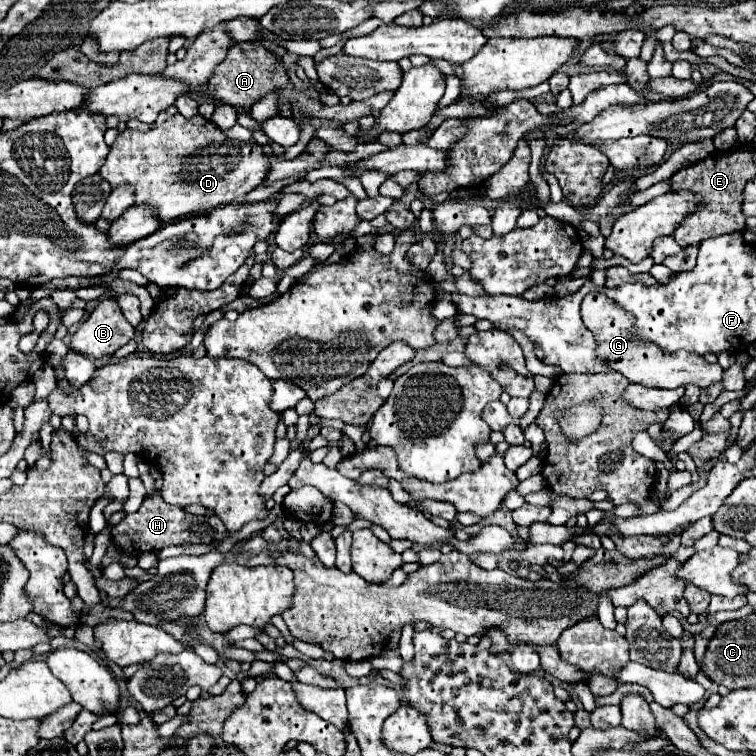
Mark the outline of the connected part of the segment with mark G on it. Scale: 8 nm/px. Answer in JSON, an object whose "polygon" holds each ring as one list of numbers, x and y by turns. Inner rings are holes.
{"polygon":[[601,292,587,294,583,298,581,314,585,326,593,332,597,340,597,358,615,372,621,372,633,384,643,384,651,388,679,388,695,384,699,388,707,388,715,382,721,382,723,378,723,368,719,364,709,364,703,356,697,356,695,352,669,352,661,350,649,340,643,342,635,332,635,316]]}

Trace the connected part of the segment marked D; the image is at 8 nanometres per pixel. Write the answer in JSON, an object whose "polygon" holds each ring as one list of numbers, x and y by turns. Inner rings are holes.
{"polygon":[[181,114,169,116,161,126,151,128,149,132,131,130,125,128,119,132,117,140,111,146,111,152,107,156,107,162,99,170,99,174,115,188,123,184,131,184,135,188,135,202,137,204,151,204,157,212,161,222,171,222,175,218,185,218,187,214,207,214,209,210,241,202,247,192,257,188,269,174,269,160,257,142,239,142,229,140,211,120,205,120,201,116,185,118]]}

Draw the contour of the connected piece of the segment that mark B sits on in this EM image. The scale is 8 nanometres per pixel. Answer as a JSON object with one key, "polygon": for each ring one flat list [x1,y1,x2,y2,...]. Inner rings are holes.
{"polygon":[[115,298,101,300,71,338,71,348,91,358,115,354,135,336]]}

